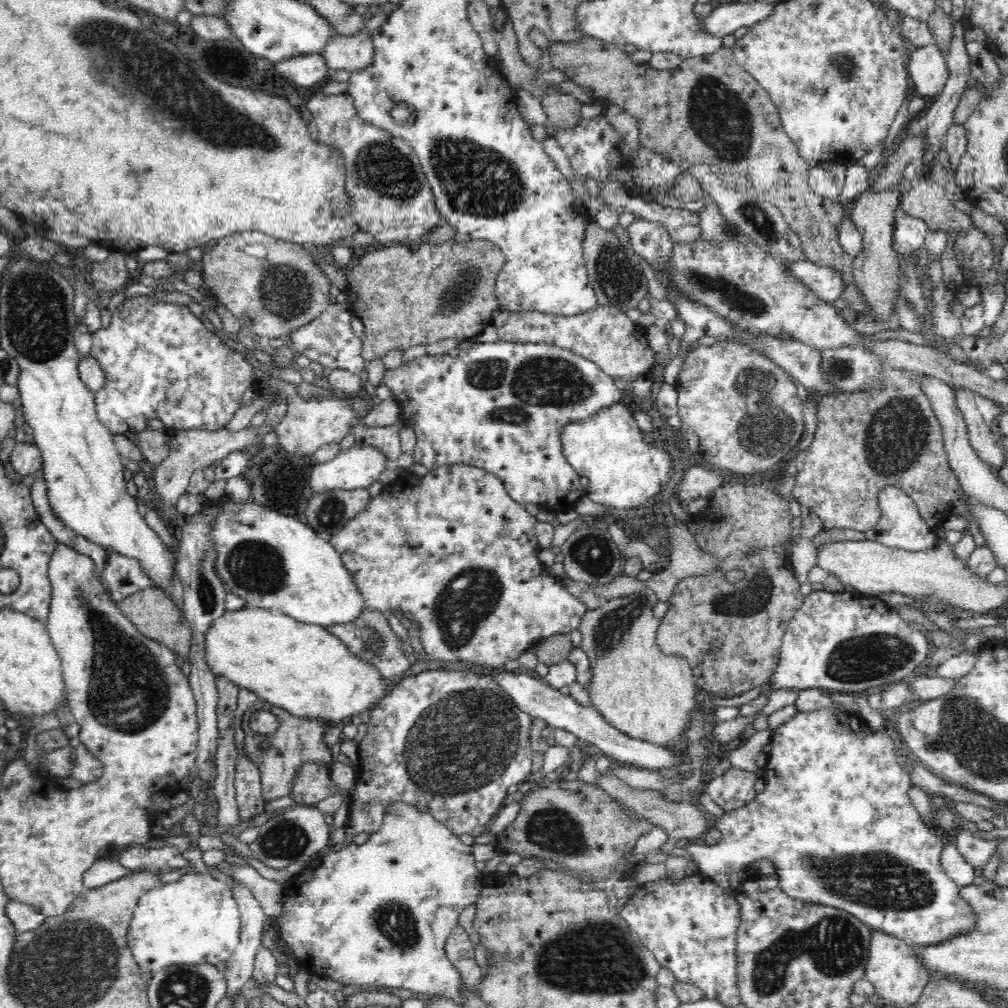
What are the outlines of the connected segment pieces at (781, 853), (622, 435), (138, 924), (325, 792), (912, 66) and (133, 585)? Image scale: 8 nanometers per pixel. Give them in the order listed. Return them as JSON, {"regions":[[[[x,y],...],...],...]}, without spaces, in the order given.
{"regions":[[[[844,706],[838,708],[822,708],[810,712],[798,711],[788,722],[773,730],[772,740],[769,744],[770,751],[768,762],[763,766],[763,778],[765,789],[757,794],[752,802],[736,810],[724,811],[721,818],[711,815],[710,825],[721,832],[721,837],[714,846],[692,847],[688,845],[684,853],[692,856],[697,862],[700,874],[712,877],[723,872],[734,874],[734,872],[747,871],[757,860],[769,860],[778,875],[781,889],[790,898],[804,902],[816,902],[824,906],[833,906],[845,910],[855,916],[870,928],[870,931],[884,932],[896,939],[916,946],[938,946],[956,935],[968,934],[974,930],[976,917],[971,906],[964,902],[959,895],[959,886],[946,874],[941,864],[941,852],[943,845],[941,837],[935,835],[920,817],[916,808],[910,803],[908,790],[910,790],[911,778],[909,772],[903,770],[896,761],[896,749],[894,749],[894,735],[884,728],[877,730],[868,727],[862,718],[847,710]]],[[[623,402],[609,404],[586,420],[570,421],[562,427],[562,451],[574,471],[590,480],[587,496],[592,502],[608,508],[638,508],[650,498],[659,498],[674,467],[669,453],[644,443],[642,434]]],[[[188,869],[178,882],[164,883],[140,898],[129,926],[128,949],[140,969],[152,975],[175,965],[212,964],[228,961],[241,942],[241,912],[230,885],[210,875]]],[[[306,762],[298,776],[294,778],[289,793],[296,805],[317,804],[334,793],[342,793],[344,798],[350,797],[347,792],[341,792],[330,776],[330,767],[319,762]]],[[[932,44],[918,47],[909,58],[906,68],[920,97],[940,94],[949,77],[947,59],[942,51]]],[[[107,549],[108,558],[101,576],[108,582],[111,600],[118,604],[132,594],[155,587],[154,581],[142,569],[136,558],[125,557],[114,549]]]]}

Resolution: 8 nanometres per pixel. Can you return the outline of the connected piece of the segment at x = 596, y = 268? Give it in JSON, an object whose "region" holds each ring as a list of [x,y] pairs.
{"region":[[[595,220],[586,225],[583,256],[598,305],[614,306],[626,312],[629,308],[638,308],[638,302],[642,298],[647,298],[646,276],[637,264],[637,257],[631,253],[630,245],[624,244],[622,237],[618,237],[614,231],[600,227]]]}

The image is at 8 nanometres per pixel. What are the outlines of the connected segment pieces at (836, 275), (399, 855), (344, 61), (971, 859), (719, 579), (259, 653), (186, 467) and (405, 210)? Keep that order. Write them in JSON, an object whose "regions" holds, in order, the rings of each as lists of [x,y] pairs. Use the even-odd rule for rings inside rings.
{"regions":[[[[806,260],[788,261],[787,272],[795,278],[801,278],[801,281],[824,302],[838,300],[845,289],[841,274],[831,267],[816,266]]],[[[405,802],[390,804],[383,824],[378,832],[371,834],[368,840],[360,845],[350,843],[341,850],[327,849],[325,853],[307,863],[305,868],[290,877],[283,887],[285,899],[283,911],[279,917],[272,920],[280,939],[284,940],[288,950],[298,963],[298,969],[307,971],[310,975],[318,977],[330,977],[343,985],[364,985],[367,987],[388,987],[411,990],[413,993],[422,993],[430,996],[442,996],[447,1000],[454,1000],[459,1006],[464,1006],[464,993],[462,993],[462,976],[447,958],[446,942],[450,938],[452,930],[458,926],[458,916],[469,904],[476,904],[482,890],[482,884],[478,880],[481,871],[474,867],[475,856],[472,854],[472,845],[464,845],[447,826],[438,822],[430,813],[422,812],[415,806]]],[[[376,14],[366,21],[366,26],[354,36],[334,34],[321,56],[324,57],[327,67],[333,72],[348,70],[354,72],[371,65],[374,60],[374,44],[371,32],[386,23],[390,14]]],[[[966,829],[957,832],[957,849],[973,867],[984,866],[998,850],[998,839],[979,839]]],[[[765,478],[760,485],[726,485],[708,496],[708,508],[692,518],[693,522],[700,523],[692,532],[697,538],[696,543],[702,551],[718,559],[718,566],[710,574],[688,576],[676,584],[669,600],[671,608],[658,626],[656,642],[664,654],[686,657],[695,684],[706,690],[709,696],[713,693],[720,698],[734,698],[755,686],[764,685],[778,666],[782,636],[788,622],[805,600],[787,553],[787,542],[792,540],[794,531],[790,502],[778,495],[777,488],[778,481]],[[727,570],[744,570],[745,576],[737,583],[730,583],[722,573]]],[[[245,606],[244,608],[235,608],[232,611],[224,611],[224,614],[220,618],[213,620],[210,629],[205,634],[205,653],[206,664],[215,676],[223,676],[230,680],[230,682],[233,682],[234,685],[255,692],[260,699],[264,699],[274,706],[283,708],[294,716],[315,718],[326,724],[333,725],[341,720],[348,720],[351,716],[359,715],[365,710],[372,710],[389,691],[387,688],[389,681],[381,677],[381,672],[378,672],[369,662],[361,658],[356,658],[349,651],[349,648],[337,636],[334,636],[330,630],[326,630],[325,627],[320,625],[300,622],[284,613],[258,609],[257,607],[248,608]]],[[[252,425],[238,432],[227,430],[184,430],[171,433],[170,452],[160,465],[154,468],[154,480],[156,481],[155,491],[159,495],[162,504],[167,507],[176,506],[176,502],[186,493],[189,480],[194,471],[203,470],[212,466],[217,460],[222,460],[228,454],[240,451],[246,446],[255,450],[256,440],[260,438],[260,428]]],[[[350,93],[316,94],[308,100],[308,112],[316,121],[318,140],[320,144],[337,148],[345,164],[345,189],[349,194],[352,218],[357,222],[359,230],[368,232],[375,242],[397,242],[399,244],[416,245],[430,234],[430,230],[443,221],[436,208],[431,187],[425,178],[417,154],[412,147],[402,139],[395,138],[380,127],[366,123],[354,106]]]]}

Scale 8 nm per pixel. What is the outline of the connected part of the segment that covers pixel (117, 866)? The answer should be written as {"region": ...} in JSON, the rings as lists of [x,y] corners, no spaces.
{"region":[[[107,855],[94,862],[94,864],[86,870],[83,876],[83,888],[92,890],[104,886],[109,882],[120,880],[120,878],[136,871],[154,871],[154,868],[130,870],[129,868],[122,866],[116,859],[116,856],[114,856],[114,860],[111,860],[110,856]]]}

